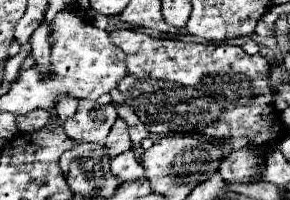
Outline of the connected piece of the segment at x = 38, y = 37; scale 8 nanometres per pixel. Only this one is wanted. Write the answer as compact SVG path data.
M46 18L42 20L42 24L36 28L36 32L30 36L30 56L36 60L36 64L40 66L40 70L44 74L50 74L50 44L48 44L48 38L50 38L50 26L46 22Z

